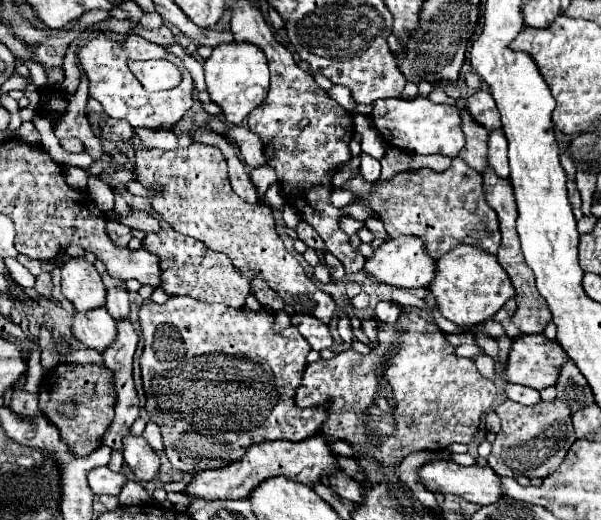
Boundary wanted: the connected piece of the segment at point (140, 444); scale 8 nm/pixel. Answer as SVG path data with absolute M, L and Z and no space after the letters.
M131 433L123 439L123 459L125 459L125 463L133 469L133 473L135 473L141 481L153 479L153 477L157 475L157 471L159 471L159 457L157 457L157 453L147 445L147 441L145 441L143 437L133 437Z

